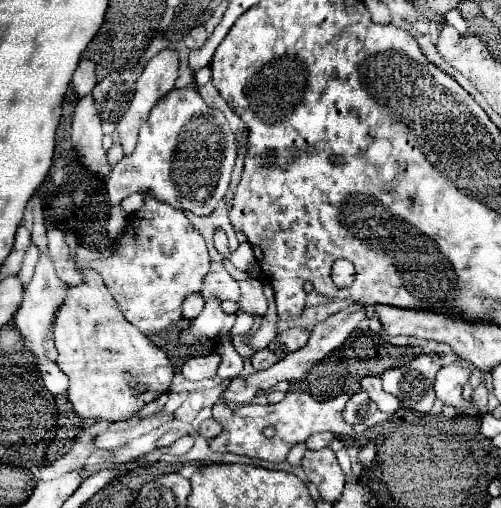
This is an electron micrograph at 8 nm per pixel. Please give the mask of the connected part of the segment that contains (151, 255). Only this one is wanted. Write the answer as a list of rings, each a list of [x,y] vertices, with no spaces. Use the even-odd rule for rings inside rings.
[[[145,194],[145,206],[129,216],[127,230],[123,232],[119,242],[115,242],[111,248],[99,252],[79,246],[77,262],[75,262],[69,256],[69,248],[63,240],[63,232],[53,226],[47,226],[49,256],[55,264],[59,280],[63,280],[69,286],[81,282],[81,272],[77,270],[77,266],[87,266],[97,270],[103,276],[103,282],[111,292],[111,296],[117,300],[117,306],[121,308],[123,316],[145,334],[159,332],[181,318],[181,304],[187,294],[201,292],[203,278],[209,272],[209,257],[210,268],[211,262],[222,262],[222,257],[213,244],[214,232],[217,229],[215,224],[221,224],[219,222],[221,216],[217,216],[215,212],[217,208],[208,216],[200,217],[191,212],[183,214],[183,210],[177,210]],[[203,223],[204,235],[200,233]],[[209,226],[213,226],[211,236],[207,230]],[[209,238],[211,238],[211,246],[207,242]]]

